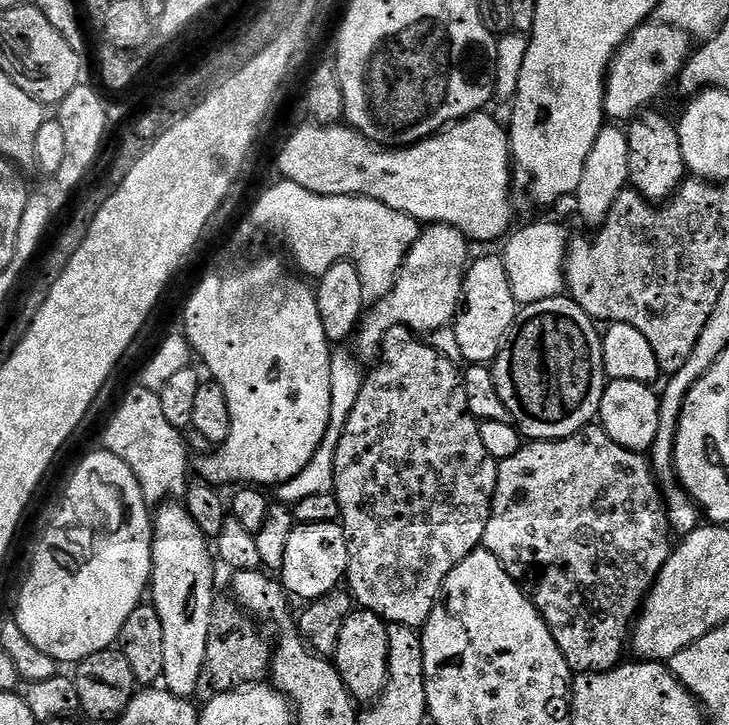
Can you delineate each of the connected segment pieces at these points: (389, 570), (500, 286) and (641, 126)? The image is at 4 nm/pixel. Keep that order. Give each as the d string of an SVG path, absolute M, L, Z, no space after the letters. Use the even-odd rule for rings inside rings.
M393 324L384 331L380 343L376 369L364 377L364 385L358 390L354 410L350 410L350 418L346 418L346 426L340 431L338 450L334 454L334 482L332 492L338 498L340 507L339 523L342 525L348 539L348 575L346 577L347 591L352 593L352 599L361 609L378 614L388 624L401 624L420 630L436 609L436 601L444 588L446 578L462 558L484 543L486 526L490 522L492 506L497 499L496 479L498 478L498 462L482 446L480 433L481 421L475 420L466 406L466 386L461 369L450 358L446 358L433 348L431 343L424 344L417 333L404 324Z
M499 255L473 259L464 273L464 295L456 313L454 327L458 338L458 350L462 350L468 364L491 365L510 326L516 320L518 305L510 294L510 278L506 278L506 266Z
M644 110L627 125L630 146L630 184L645 200L663 202L679 190L689 175L686 162L682 158L680 129L660 112Z

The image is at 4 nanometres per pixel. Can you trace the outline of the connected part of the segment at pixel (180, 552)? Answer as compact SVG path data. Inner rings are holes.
M183 503L159 505L152 516L150 602L158 610L158 618L162 618L162 647L166 649L162 654L162 684L175 696L195 697L200 686L212 603L218 598L217 593L212 593L216 588L215 567L209 537L198 530L198 522L190 518Z

